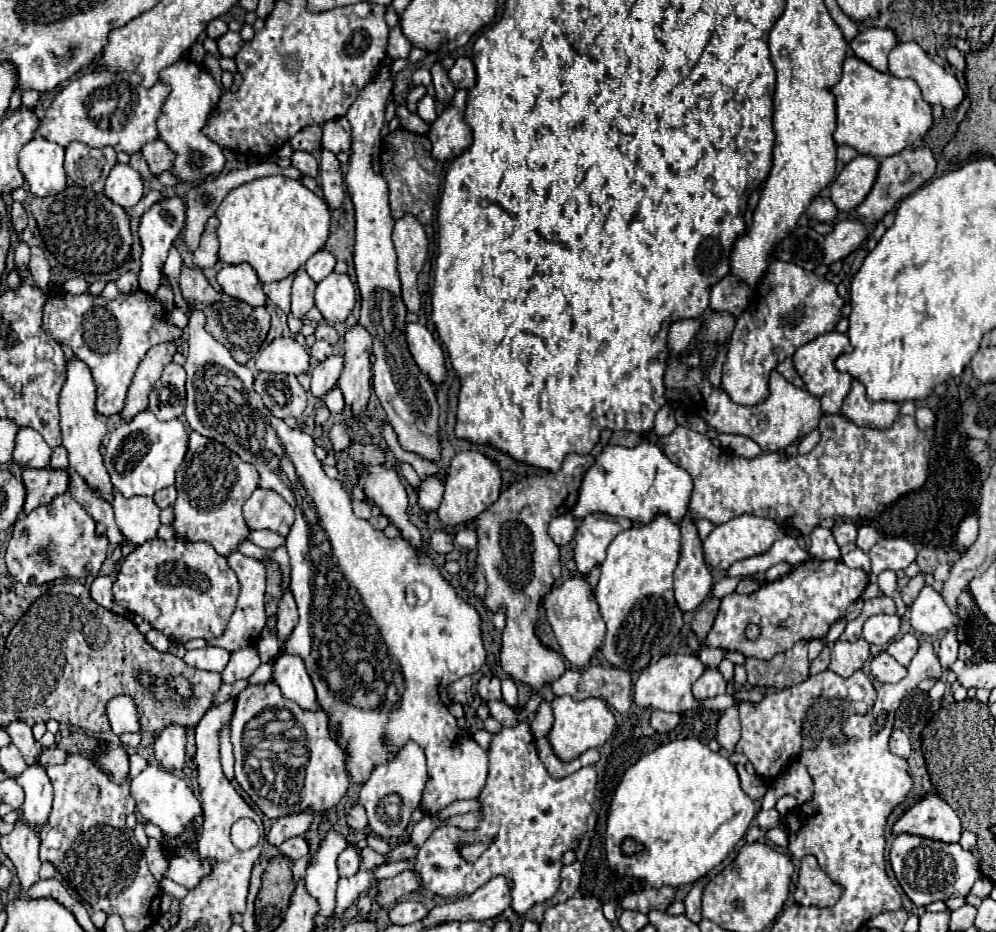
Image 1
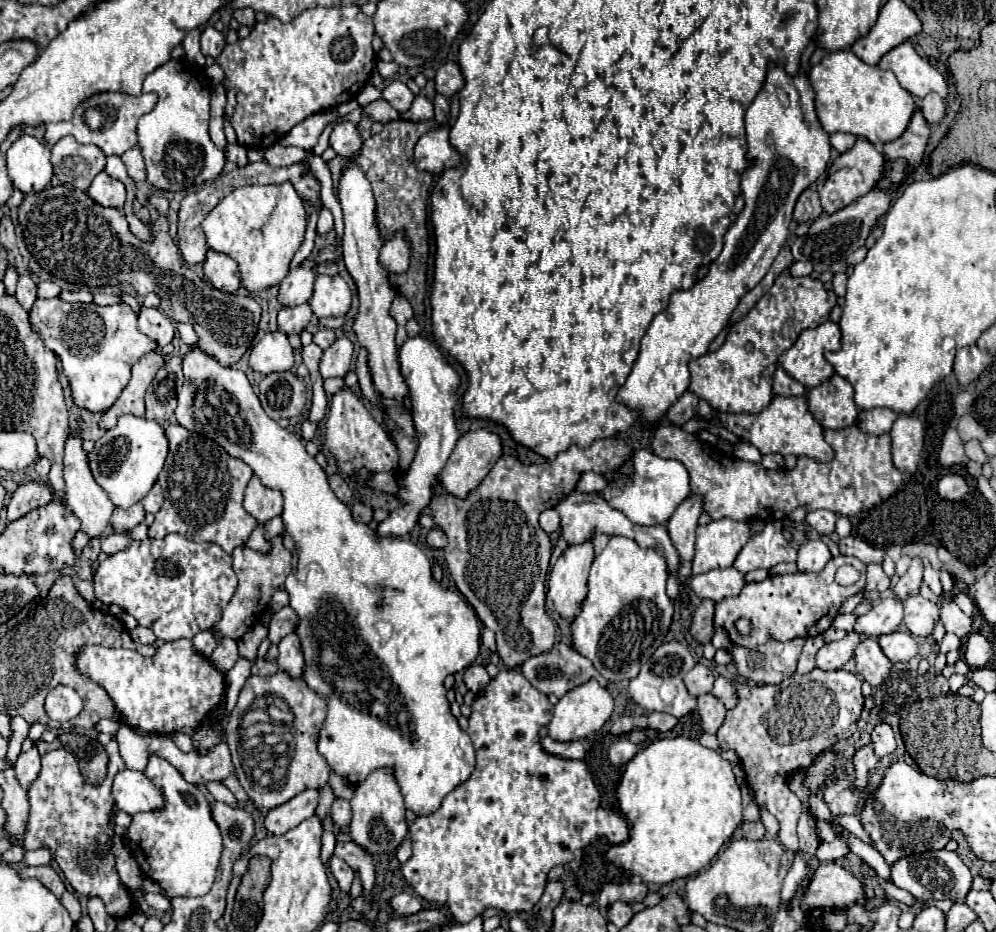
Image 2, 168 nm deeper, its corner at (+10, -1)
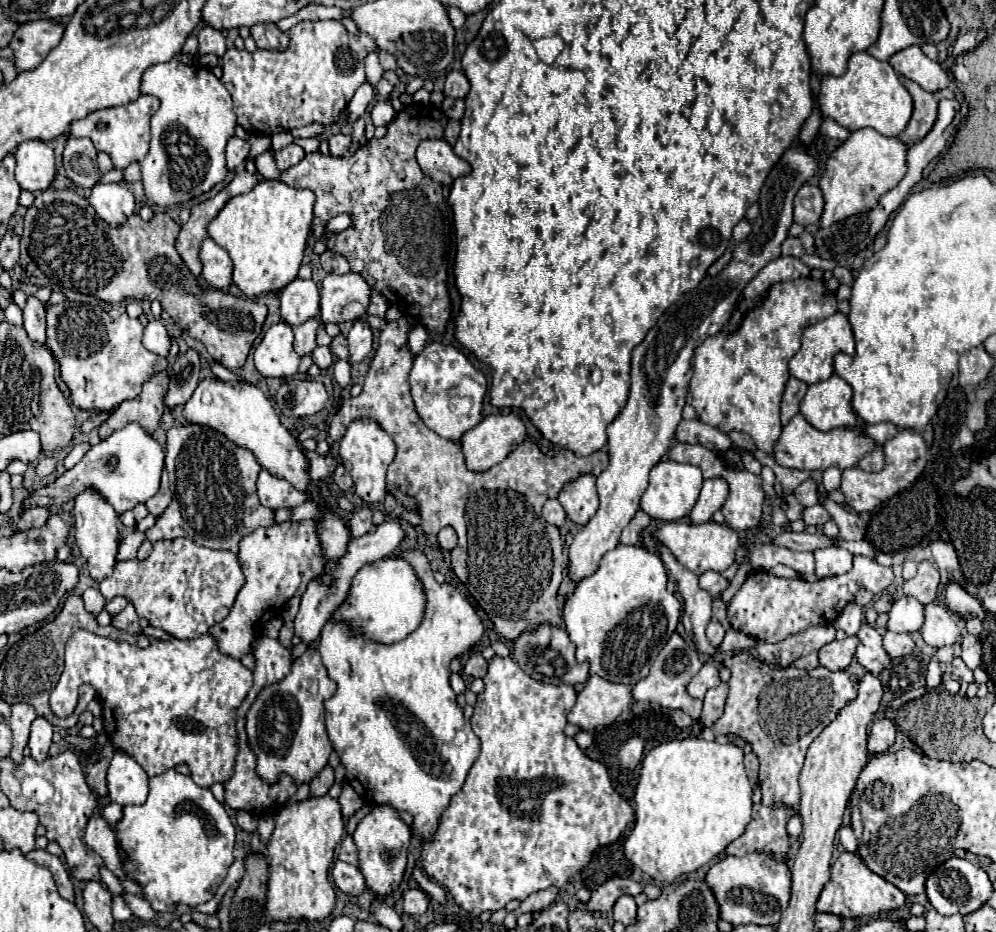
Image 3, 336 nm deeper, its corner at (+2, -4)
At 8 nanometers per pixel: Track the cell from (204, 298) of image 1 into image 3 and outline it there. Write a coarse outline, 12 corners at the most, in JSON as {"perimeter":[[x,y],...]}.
{"perimeter":[[72,189],[24,217],[54,285],[158,299],[214,361],[240,369],[266,305],[202,289],[168,213],[114,229]]}

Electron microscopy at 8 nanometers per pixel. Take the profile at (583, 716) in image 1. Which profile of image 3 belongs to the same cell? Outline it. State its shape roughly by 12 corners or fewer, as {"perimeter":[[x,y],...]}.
{"perimeter":[[588,679],[568,721],[606,727],[630,705],[632,689]]}

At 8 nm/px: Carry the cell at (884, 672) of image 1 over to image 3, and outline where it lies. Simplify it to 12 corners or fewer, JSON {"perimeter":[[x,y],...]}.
{"perimeter":[[862,623],[858,663],[880,675],[890,665],[876,627]]}

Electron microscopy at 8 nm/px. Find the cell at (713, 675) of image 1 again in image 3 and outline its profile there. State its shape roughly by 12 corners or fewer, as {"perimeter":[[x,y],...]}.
{"perimeter":[[704,663],[692,677],[686,691],[704,699],[710,687],[720,683],[718,665]]}

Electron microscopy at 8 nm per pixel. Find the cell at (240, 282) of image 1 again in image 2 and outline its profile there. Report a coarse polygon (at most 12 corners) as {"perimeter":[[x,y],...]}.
{"perimeter":[[214,250],[204,276],[216,290],[232,294],[242,286],[238,264]]}

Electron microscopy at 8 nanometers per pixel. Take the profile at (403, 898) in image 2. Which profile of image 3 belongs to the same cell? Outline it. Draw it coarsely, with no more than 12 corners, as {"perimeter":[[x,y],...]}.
{"perimeter":[[422,889],[404,893],[404,913],[422,915],[428,897]]}

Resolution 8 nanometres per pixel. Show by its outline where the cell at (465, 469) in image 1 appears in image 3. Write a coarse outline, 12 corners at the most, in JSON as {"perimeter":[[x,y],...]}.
{"perimeter":[[516,413],[484,417],[462,437],[468,469],[488,471],[524,437]]}

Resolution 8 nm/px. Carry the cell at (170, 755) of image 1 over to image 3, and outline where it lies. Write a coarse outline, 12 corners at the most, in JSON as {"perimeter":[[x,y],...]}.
{"perimeter":[[168,769],[110,825],[156,913],[214,897],[236,829]]}

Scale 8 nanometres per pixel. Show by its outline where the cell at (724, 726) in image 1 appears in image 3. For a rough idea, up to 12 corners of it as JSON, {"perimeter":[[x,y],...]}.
{"perimeter":[[728,683],[708,689],[704,697],[702,723],[712,723],[722,715]]}

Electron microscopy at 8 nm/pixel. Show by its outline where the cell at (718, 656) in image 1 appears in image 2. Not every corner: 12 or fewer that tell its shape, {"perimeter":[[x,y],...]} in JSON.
{"perimeter":[[702,600],[690,634],[698,644],[714,636],[714,602]]}

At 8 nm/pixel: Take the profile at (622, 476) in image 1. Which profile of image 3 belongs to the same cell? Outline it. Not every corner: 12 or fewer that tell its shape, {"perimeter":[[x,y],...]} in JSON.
{"perimeter":[[660,461],[640,509],[680,521],[694,507],[702,471]]}

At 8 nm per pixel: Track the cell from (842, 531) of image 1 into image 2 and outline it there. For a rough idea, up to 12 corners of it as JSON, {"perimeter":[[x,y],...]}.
{"perimeter":[[830,510],[806,514],[806,524],[830,536],[836,530],[836,514]]}

